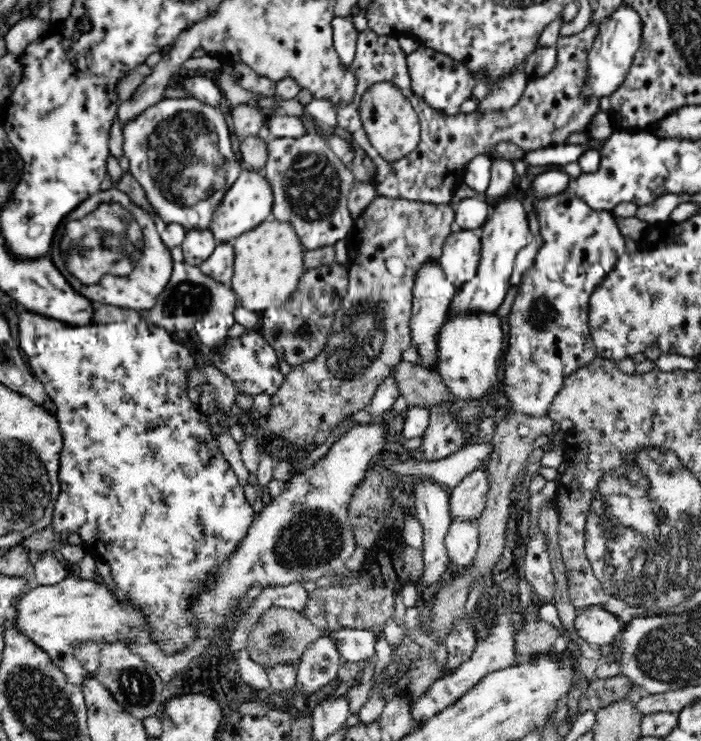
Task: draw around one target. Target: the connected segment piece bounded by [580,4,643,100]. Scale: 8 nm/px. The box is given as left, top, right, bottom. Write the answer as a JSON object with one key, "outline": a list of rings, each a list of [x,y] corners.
{"outline":[[[620,4],[616,8],[616,12],[602,18],[592,49],[588,52],[589,78],[580,92],[582,97],[598,100],[602,96],[609,97],[619,88],[620,84],[624,83],[632,62],[635,60],[636,51],[640,47],[642,34],[642,19],[639,18],[638,12],[632,6]]]}

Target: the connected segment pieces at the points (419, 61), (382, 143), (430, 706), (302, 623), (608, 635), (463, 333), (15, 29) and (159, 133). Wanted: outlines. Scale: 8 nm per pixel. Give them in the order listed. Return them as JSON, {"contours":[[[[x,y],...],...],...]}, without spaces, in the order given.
{"contours":[[[[418,47],[410,54],[404,54],[408,71],[412,80],[412,91],[424,99],[430,107],[436,111],[444,112],[444,115],[453,115],[460,111],[460,104],[472,96],[472,88],[476,78],[469,69],[451,56],[442,54],[432,48]]],[[[380,82],[369,86],[358,102],[358,113],[372,147],[379,152],[385,162],[396,162],[418,147],[421,140],[418,113],[408,101],[408,97],[404,96],[396,85]]],[[[495,612],[496,623],[491,629],[491,633],[485,639],[480,639],[470,655],[467,661],[464,661],[458,668],[455,668],[449,675],[446,675],[438,679],[432,686],[424,692],[416,702],[411,703],[411,713],[414,717],[414,722],[417,725],[424,721],[427,721],[432,716],[436,716],[438,712],[442,712],[444,708],[452,706],[461,696],[464,696],[472,686],[479,682],[481,678],[484,678],[490,672],[494,672],[516,663],[520,663],[520,658],[515,655],[515,628],[513,622],[506,612]]],[[[270,607],[260,616],[247,638],[249,657],[263,668],[268,669],[280,663],[298,664],[306,647],[319,639],[323,632],[319,630],[304,614],[297,610]]],[[[600,605],[584,607],[577,613],[574,620],[575,630],[590,646],[609,646],[618,636],[618,630],[623,628],[619,619]]],[[[452,314],[444,320],[438,334],[438,358],[436,370],[449,391],[462,400],[472,400],[490,394],[495,401],[498,380],[498,360],[504,352],[504,332],[498,314]]],[[[34,16],[21,19],[8,30],[8,34],[4,37],[7,52],[20,57],[24,49],[49,31],[53,25],[53,22],[43,22]]],[[[190,96],[164,97],[122,128],[129,172],[142,185],[161,226],[176,222],[185,230],[209,229],[214,210],[242,172],[219,107]]]]}

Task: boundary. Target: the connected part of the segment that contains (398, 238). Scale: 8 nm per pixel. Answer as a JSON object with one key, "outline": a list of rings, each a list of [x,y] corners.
{"outline":[[[380,194],[379,197],[374,198],[372,202],[354,219],[352,230],[346,236],[346,246],[348,248],[348,260],[347,269],[349,282],[347,291],[345,292],[344,298],[340,301],[340,308],[334,315],[332,323],[331,333],[329,334],[327,344],[327,350],[320,351],[312,360],[306,363],[299,364],[292,368],[292,370],[285,376],[284,382],[280,384],[278,390],[271,395],[271,407],[268,414],[269,428],[275,432],[276,435],[289,440],[289,442],[295,444],[314,444],[318,445],[342,422],[342,418],[350,416],[359,410],[368,408],[370,401],[378,386],[384,382],[385,378],[388,378],[392,374],[393,368],[403,360],[402,351],[406,350],[411,344],[411,330],[410,330],[410,317],[411,317],[411,306],[413,301],[412,288],[415,284],[418,270],[420,270],[420,264],[433,260],[439,262],[439,258],[442,256],[442,247],[445,240],[454,231],[454,219],[455,209],[452,204],[432,204],[432,203],[421,203],[420,201],[413,201],[408,199],[395,199]]]}

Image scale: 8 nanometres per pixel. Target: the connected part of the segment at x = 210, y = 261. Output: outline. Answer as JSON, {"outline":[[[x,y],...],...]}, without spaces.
{"outline":[[[218,243],[212,254],[198,267],[203,274],[230,287],[234,277],[234,247],[229,243]]]}

